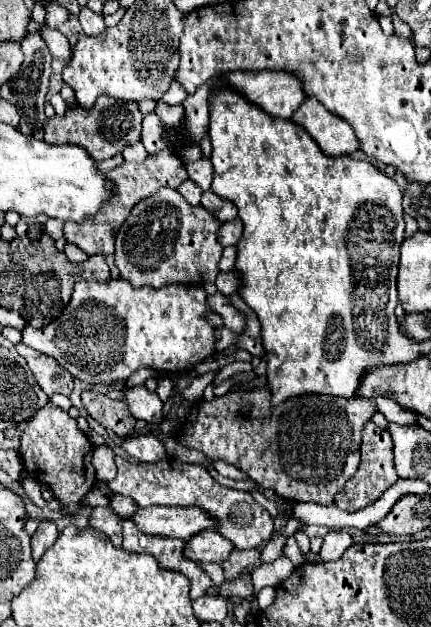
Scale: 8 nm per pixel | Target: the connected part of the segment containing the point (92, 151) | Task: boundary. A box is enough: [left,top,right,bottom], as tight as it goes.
[45,96,141,160]

